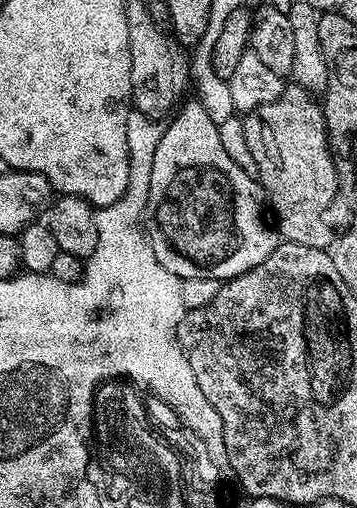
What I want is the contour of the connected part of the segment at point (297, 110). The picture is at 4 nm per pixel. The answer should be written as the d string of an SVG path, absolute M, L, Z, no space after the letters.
M291 82L283 86L282 93L280 97L276 97L276 101L264 105L258 111L249 112L242 119L242 124L244 135L248 137L248 149L252 149L252 157L256 160L258 169L256 178L262 184L269 210L271 207L275 217L278 218L277 234L287 243L325 251L336 239L332 208L338 195L338 174L334 157L330 154L330 138L326 132L326 117L322 111L322 103L314 99L317 98L303 89L299 83Z

